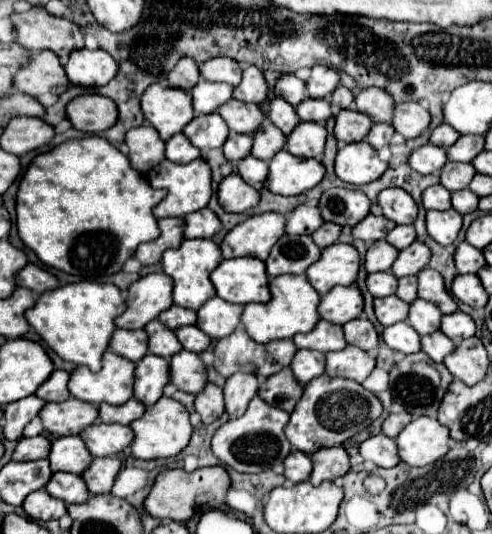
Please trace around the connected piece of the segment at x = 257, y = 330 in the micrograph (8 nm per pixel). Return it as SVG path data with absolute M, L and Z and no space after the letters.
M280 275L278 279L270 279L270 293L272 299L268 303L250 303L244 305L242 311L242 325L246 333L256 343L268 343L272 339L290 339L296 333L312 331L318 323L318 301L320 295L314 291L314 287L306 281L306 275Z

